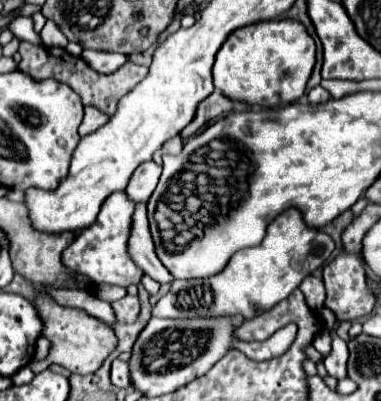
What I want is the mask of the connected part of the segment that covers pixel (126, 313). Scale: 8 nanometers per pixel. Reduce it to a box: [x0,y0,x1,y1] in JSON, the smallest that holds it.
[112,296,140,324]

